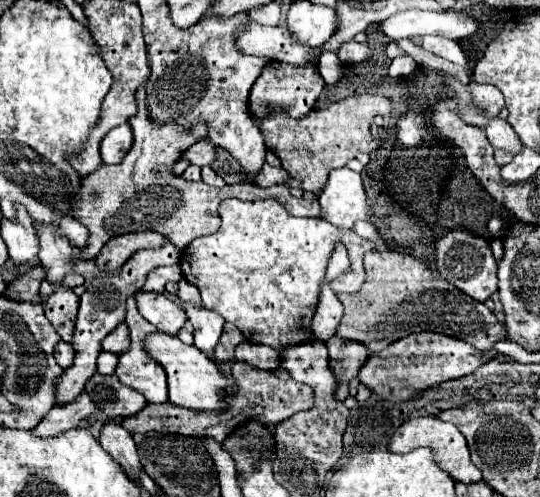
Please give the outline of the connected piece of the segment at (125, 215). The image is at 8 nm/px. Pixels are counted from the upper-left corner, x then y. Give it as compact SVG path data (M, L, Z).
M144 86L138 90L138 114L130 118L130 126L134 130L134 144L126 158L116 166L100 166L96 172L82 180L82 188L74 198L70 208L70 216L82 222L88 228L88 242L74 260L94 260L102 246L118 236L136 230L154 230L172 240L176 248L186 248L198 236L206 236L214 232L220 224L218 204L224 198L240 198L240 200L262 200L276 198L290 214L294 216L318 216L320 204L316 200L304 200L290 194L290 188L276 184L270 188L250 186L250 184L234 184L224 188L214 188L204 182L188 182L180 176L172 174L172 166L180 160L180 154L190 148L194 142L204 138L206 126L196 124L192 132L184 132L178 124L160 126L154 124L148 116L146 108L146 92Z

